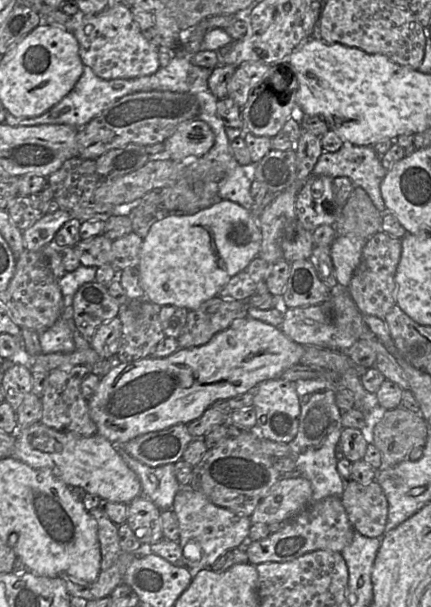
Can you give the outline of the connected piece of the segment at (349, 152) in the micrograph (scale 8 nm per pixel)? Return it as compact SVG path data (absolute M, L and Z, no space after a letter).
M345 142L336 152L324 151L313 169L313 175L325 175L332 179L348 177L355 186L367 192L383 214L388 211L381 193L381 183L387 172L373 146L357 146L349 142Z

